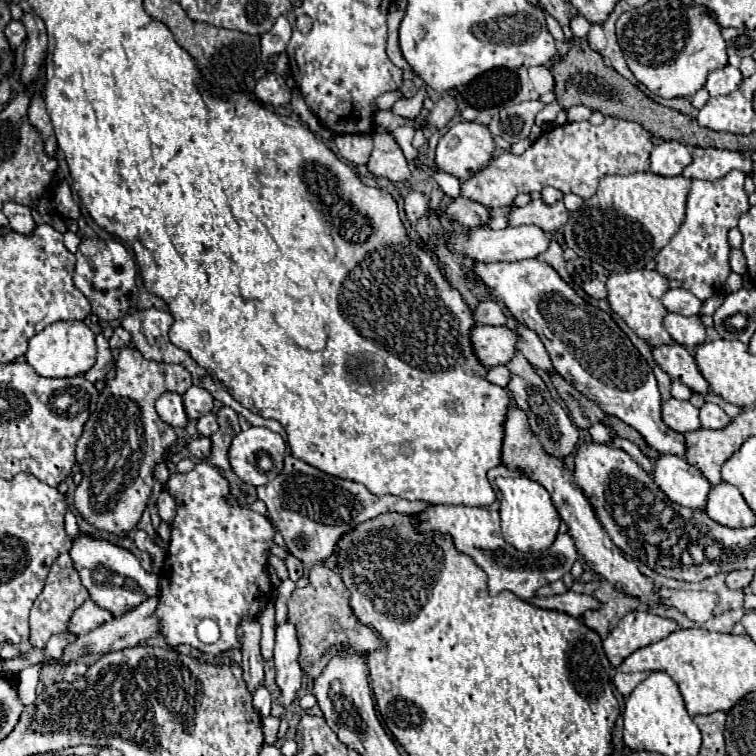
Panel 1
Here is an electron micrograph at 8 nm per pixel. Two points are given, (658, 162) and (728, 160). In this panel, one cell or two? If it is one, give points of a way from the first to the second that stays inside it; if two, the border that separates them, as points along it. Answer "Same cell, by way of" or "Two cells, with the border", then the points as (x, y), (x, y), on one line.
Two cells, with the border (682, 174), (684, 172), (684, 169), (688, 167), (688, 165), (692, 164), (692, 149)

